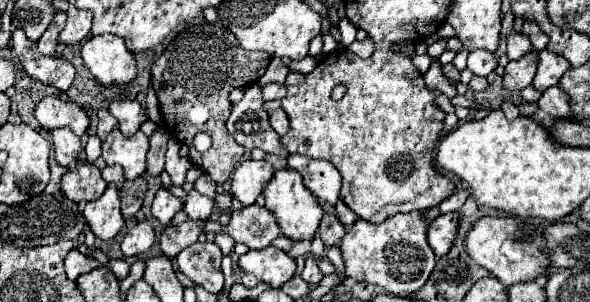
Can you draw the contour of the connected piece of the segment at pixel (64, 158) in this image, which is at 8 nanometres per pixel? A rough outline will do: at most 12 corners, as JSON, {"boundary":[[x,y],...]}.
{"boundary":[[67,127],[53,129],[55,159],[75,163],[81,141]]}

